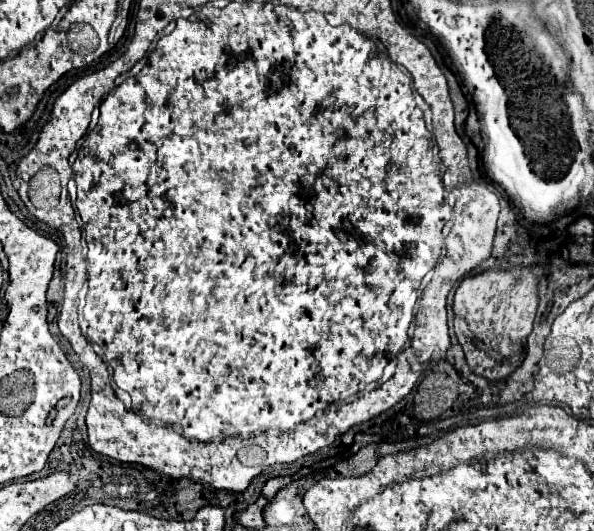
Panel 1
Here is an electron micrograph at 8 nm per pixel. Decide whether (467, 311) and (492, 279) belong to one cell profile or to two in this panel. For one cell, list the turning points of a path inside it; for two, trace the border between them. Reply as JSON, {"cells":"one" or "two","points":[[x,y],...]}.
{"cells":"one","points":[[478,298]]}

